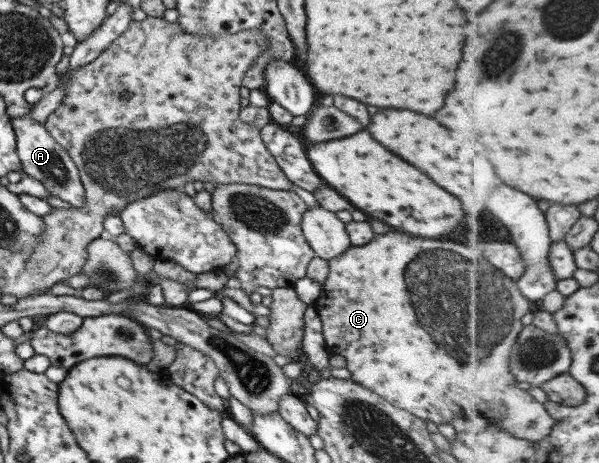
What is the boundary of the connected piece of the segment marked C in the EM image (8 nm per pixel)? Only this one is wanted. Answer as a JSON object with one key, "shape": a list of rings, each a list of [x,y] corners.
{"shape":[[[383,233],[375,234],[371,241],[362,246],[349,246],[341,255],[328,259],[328,273],[325,277],[320,296],[314,301],[313,306],[319,319],[321,320],[322,336],[324,346],[328,355],[341,355],[345,359],[345,369],[350,373],[350,379],[379,395],[386,402],[393,404],[395,407],[408,411],[410,415],[423,421],[431,421],[440,427],[441,430],[451,430],[455,425],[462,423],[468,429],[484,429],[488,427],[499,427],[503,431],[527,439],[535,443],[547,442],[549,435],[552,435],[553,427],[557,426],[548,408],[543,403],[535,401],[527,390],[529,385],[525,382],[517,381],[517,376],[509,372],[509,355],[513,355],[513,347],[517,347],[517,339],[523,325],[523,317],[531,312],[531,300],[522,294],[522,291],[514,279],[504,274],[493,263],[487,261],[485,252],[481,247],[471,249],[469,244],[461,247],[461,243],[453,241],[437,241],[437,239],[419,239],[419,237],[409,237],[403,233]]]}

